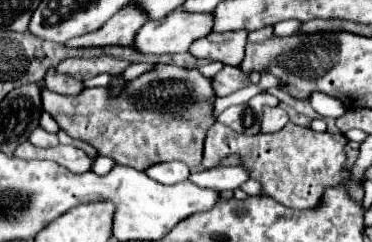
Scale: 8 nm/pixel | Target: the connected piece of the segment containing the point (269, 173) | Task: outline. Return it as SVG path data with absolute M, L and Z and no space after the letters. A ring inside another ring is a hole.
M215 122L205 138L205 154L203 168L219 166L231 154L241 158L241 166L249 168L249 178L261 184L261 194L271 196L289 208L313 208L319 204L319 198L327 186L335 186L347 178L345 164L345 148L347 138L343 134L329 132L313 132L307 126L297 126L293 122L285 124L279 132L273 134L235 134L231 128ZM299 200L299 202L291 202Z

